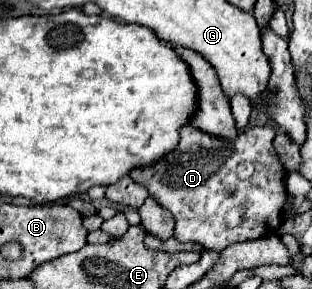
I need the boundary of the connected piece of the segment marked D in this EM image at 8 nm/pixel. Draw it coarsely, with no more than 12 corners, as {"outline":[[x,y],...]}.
{"outline":[[194,125],[130,173],[178,241],[224,251],[282,225],[274,129]]}

